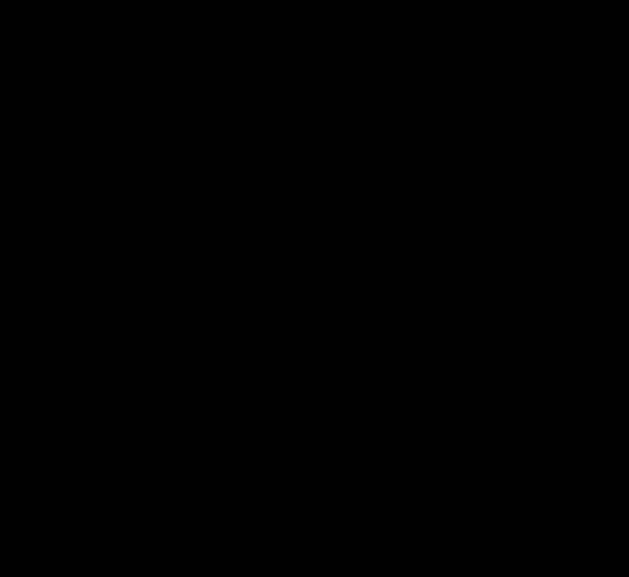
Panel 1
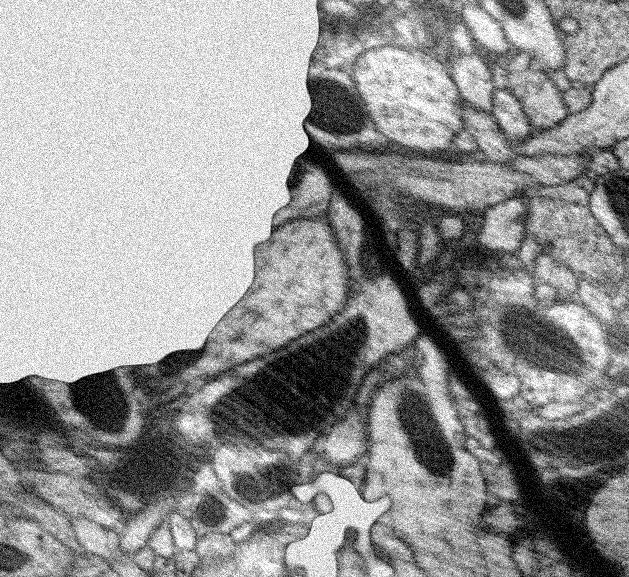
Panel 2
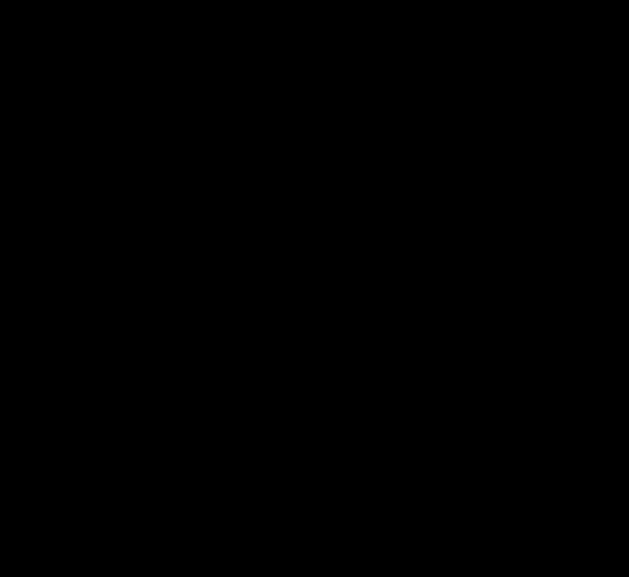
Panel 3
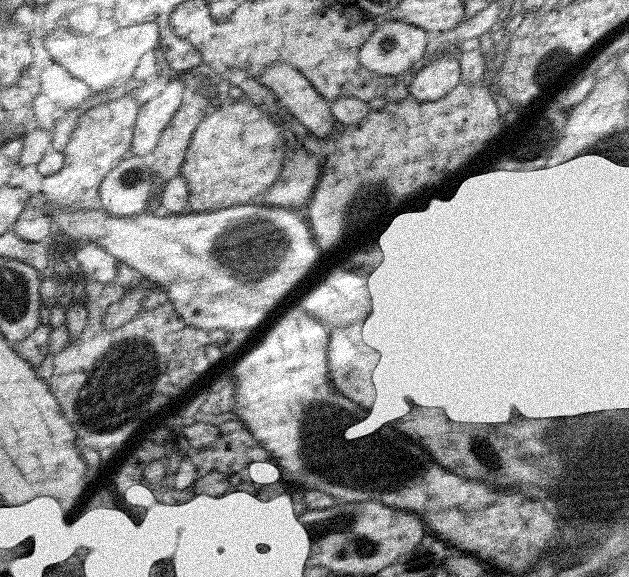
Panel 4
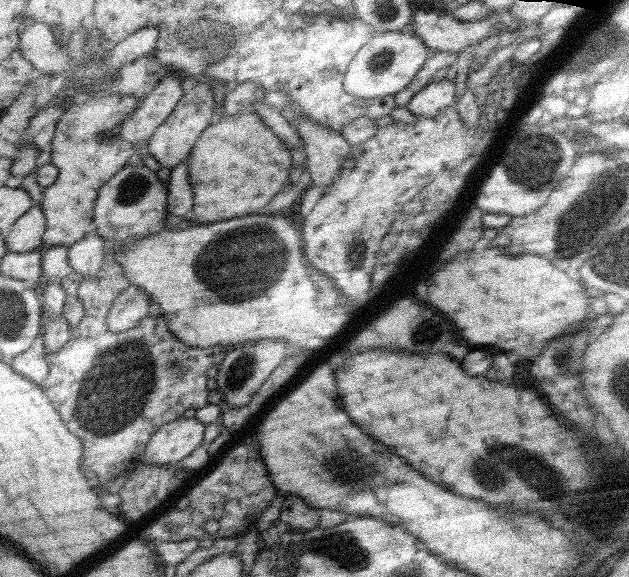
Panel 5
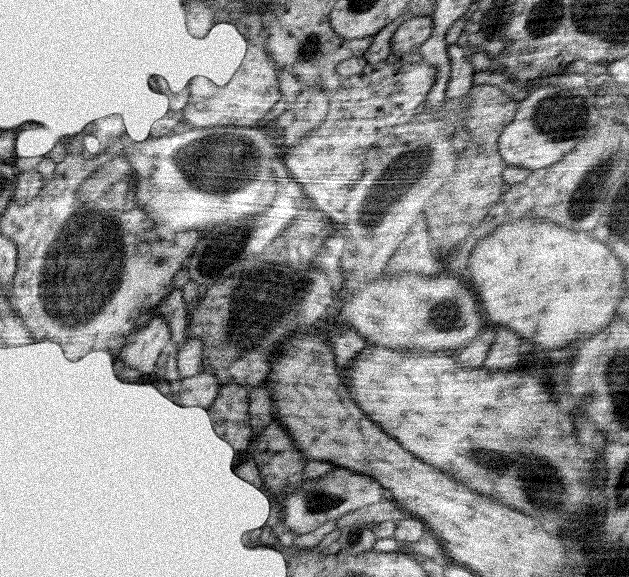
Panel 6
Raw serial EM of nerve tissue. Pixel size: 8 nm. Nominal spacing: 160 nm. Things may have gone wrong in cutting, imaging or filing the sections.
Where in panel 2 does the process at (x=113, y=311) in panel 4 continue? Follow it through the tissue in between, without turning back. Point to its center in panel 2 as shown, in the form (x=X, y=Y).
(x=549, y=270)

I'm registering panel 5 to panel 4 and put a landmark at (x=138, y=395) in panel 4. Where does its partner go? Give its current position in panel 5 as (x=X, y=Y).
(x=132, y=405)

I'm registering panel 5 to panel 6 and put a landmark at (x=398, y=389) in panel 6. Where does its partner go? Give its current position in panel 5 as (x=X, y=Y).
(x=406, y=413)

